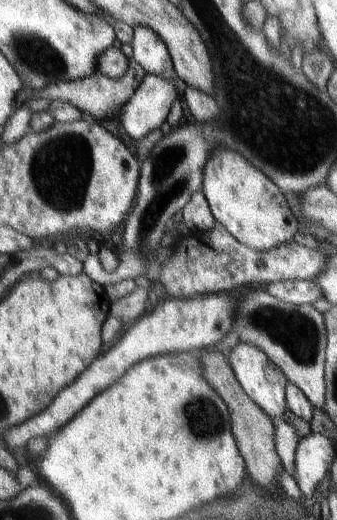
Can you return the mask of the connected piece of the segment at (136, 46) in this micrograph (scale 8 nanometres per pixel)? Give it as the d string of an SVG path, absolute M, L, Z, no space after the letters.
M134 26L132 37L133 57L147 74L152 73L156 76L163 76L172 79L176 76L169 50L166 43L150 27Z

